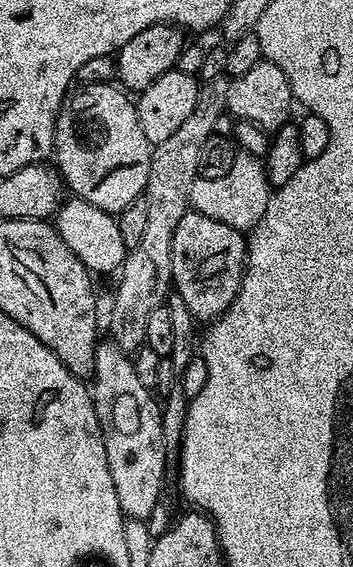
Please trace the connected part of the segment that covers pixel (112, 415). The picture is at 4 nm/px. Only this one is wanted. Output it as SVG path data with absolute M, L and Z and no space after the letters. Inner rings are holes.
M112 341L98 342L95 349L91 394L121 514L125 519L152 520L153 510L161 499L167 462L161 424L162 404L151 388L139 381L130 352L119 349L119 345Z

